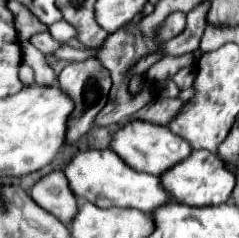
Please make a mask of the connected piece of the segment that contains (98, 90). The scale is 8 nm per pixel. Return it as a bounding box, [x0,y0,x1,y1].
[58,59,112,141]

